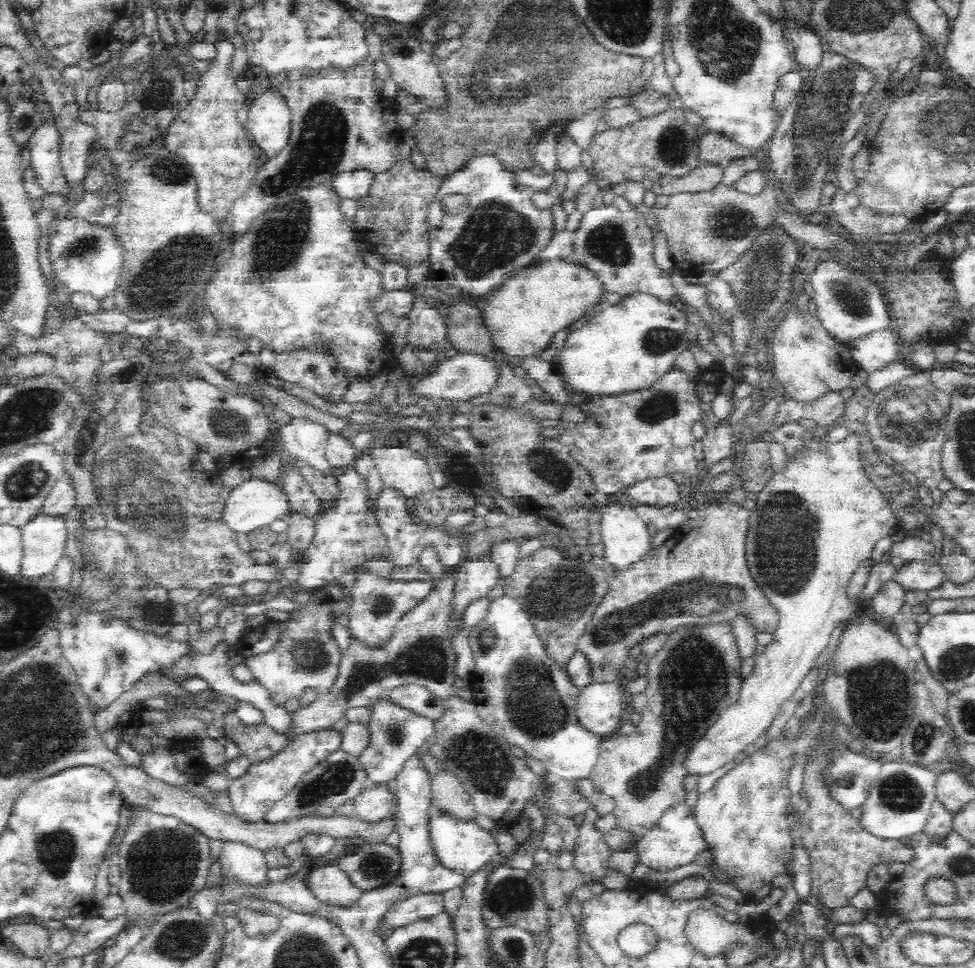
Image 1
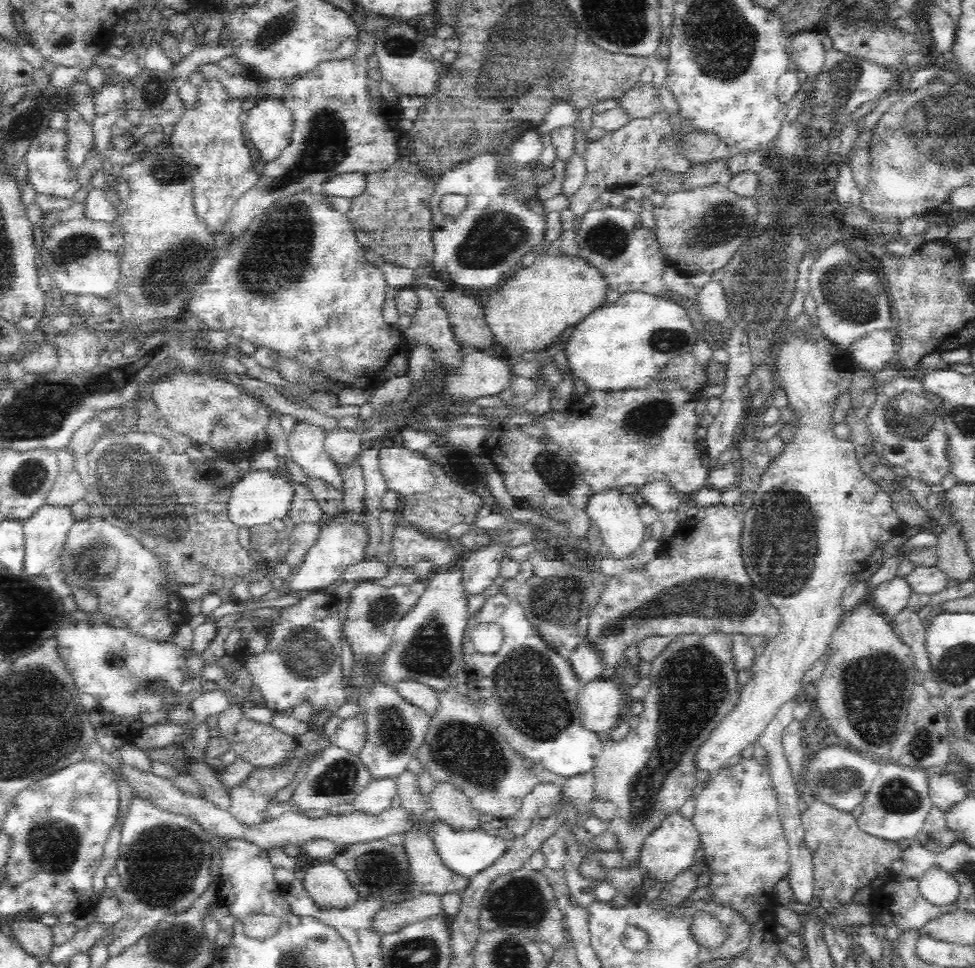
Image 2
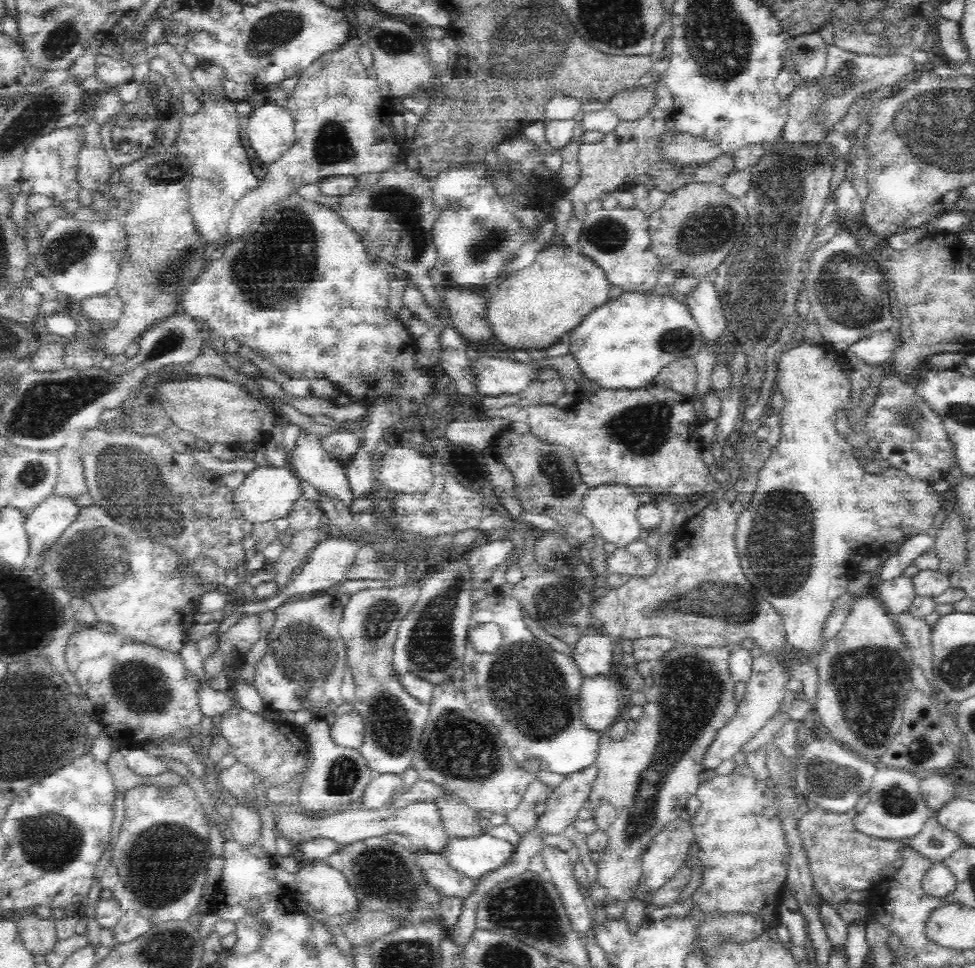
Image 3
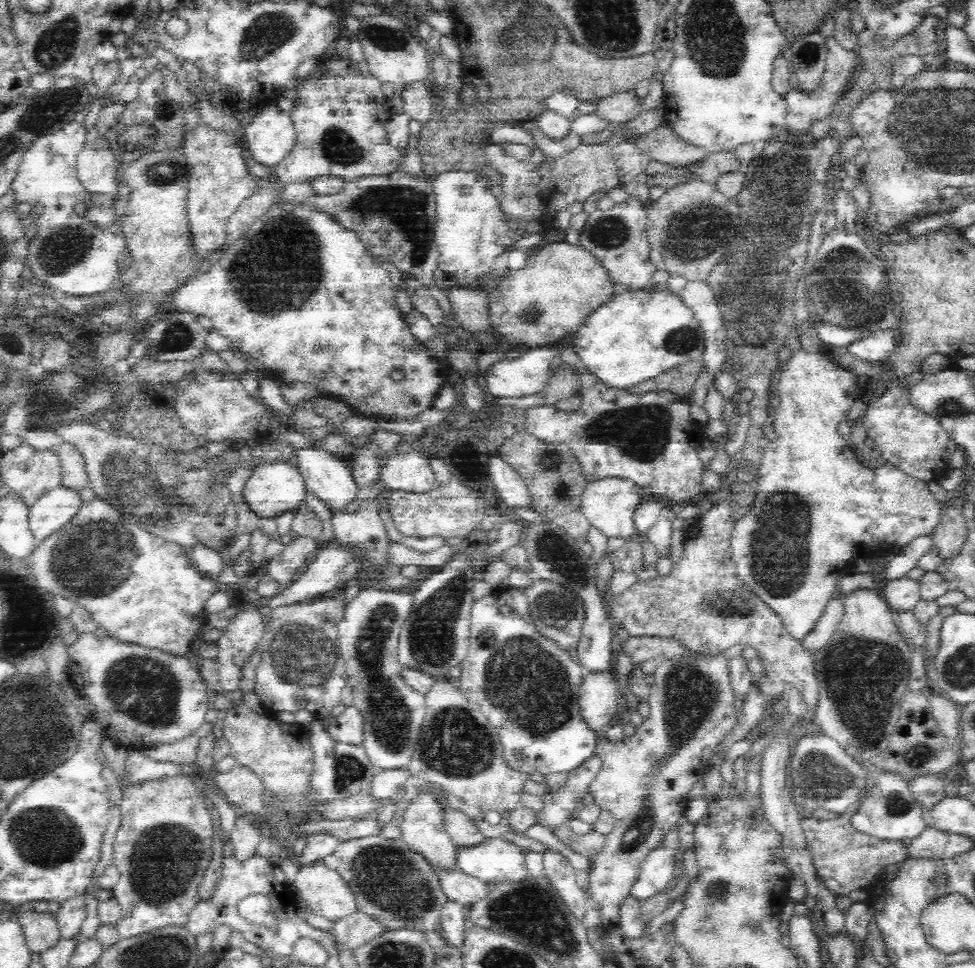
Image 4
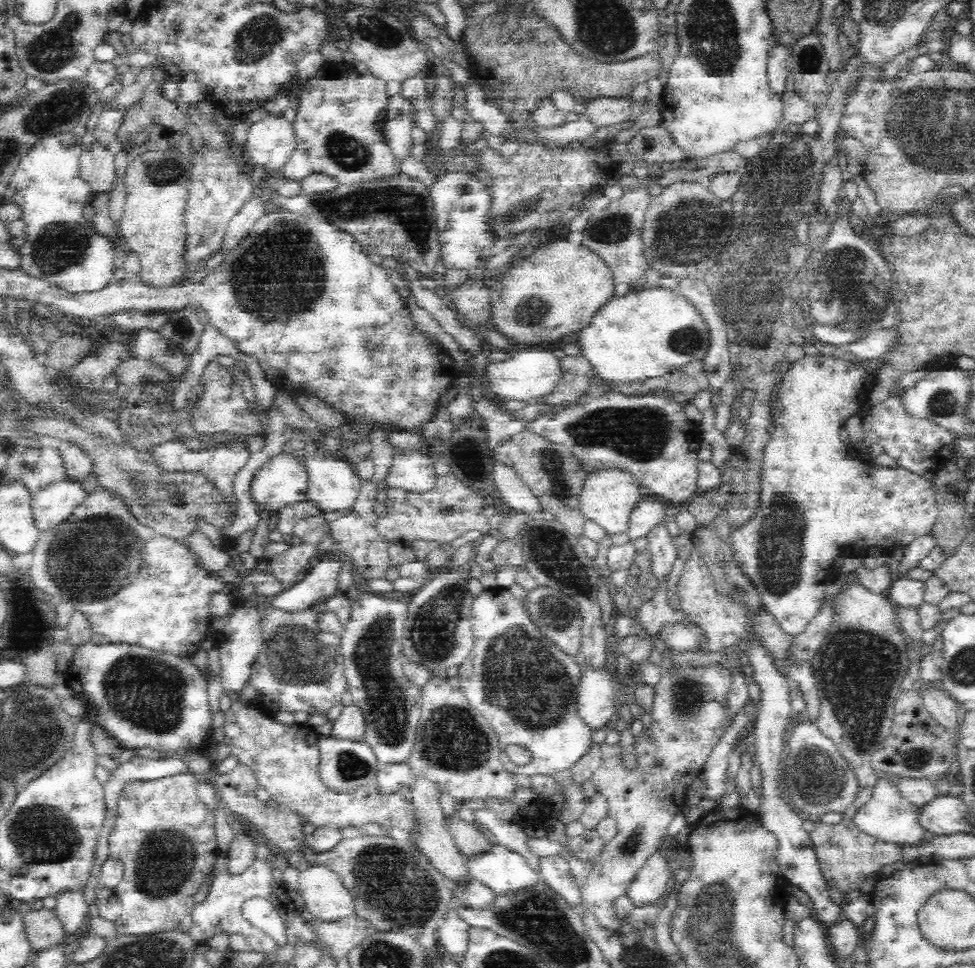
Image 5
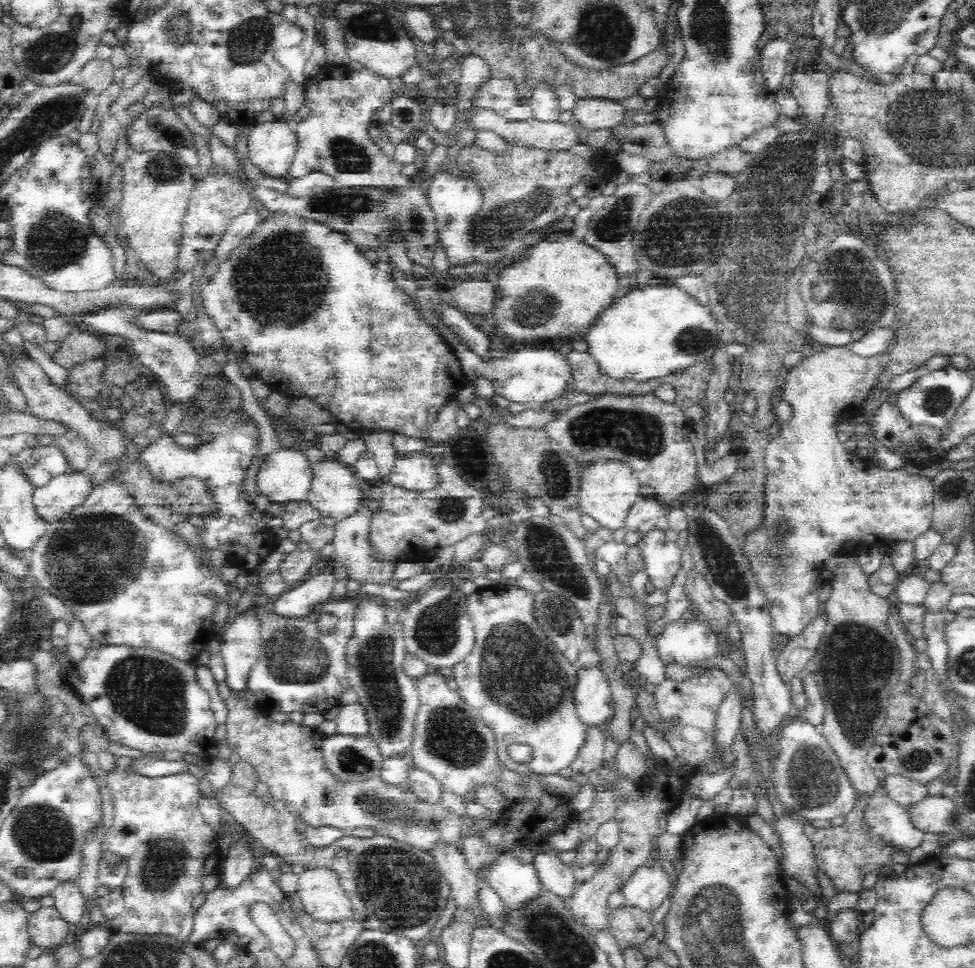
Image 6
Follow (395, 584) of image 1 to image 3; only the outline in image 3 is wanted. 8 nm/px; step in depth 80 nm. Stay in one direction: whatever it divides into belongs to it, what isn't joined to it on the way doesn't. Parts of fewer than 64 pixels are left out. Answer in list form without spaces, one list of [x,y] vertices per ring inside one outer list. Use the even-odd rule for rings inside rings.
[[[421,580],[396,588],[364,588],[351,594],[339,624],[353,680],[355,695],[350,702],[363,718],[365,734],[359,753],[374,774],[404,774],[411,766],[416,747],[420,744],[429,706],[418,702],[399,684],[392,673],[393,644],[401,620],[416,604]]]

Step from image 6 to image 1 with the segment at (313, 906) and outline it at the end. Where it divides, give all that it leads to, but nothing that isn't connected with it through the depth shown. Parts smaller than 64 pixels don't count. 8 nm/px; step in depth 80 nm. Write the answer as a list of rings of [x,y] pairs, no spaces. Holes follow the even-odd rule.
[[[337,864],[319,868],[311,866],[306,884],[319,902],[329,906],[350,907],[363,894]]]

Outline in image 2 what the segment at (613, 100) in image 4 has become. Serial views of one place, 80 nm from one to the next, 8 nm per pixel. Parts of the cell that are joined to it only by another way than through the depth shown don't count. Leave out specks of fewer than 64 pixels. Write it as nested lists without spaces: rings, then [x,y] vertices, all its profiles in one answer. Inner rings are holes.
[[[653,83],[639,84],[618,99],[618,106],[628,113],[630,120],[635,118],[650,118],[660,111],[660,93]]]

